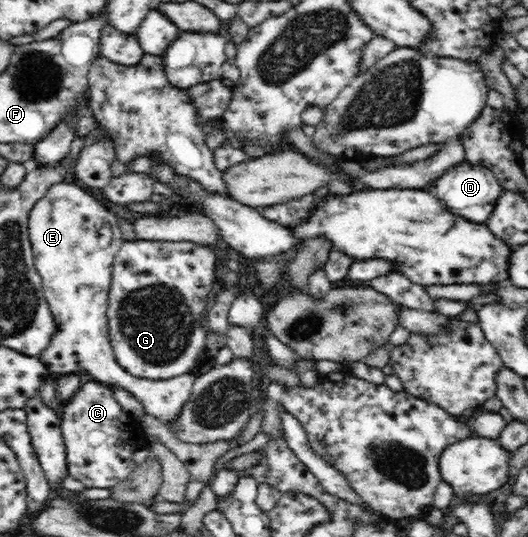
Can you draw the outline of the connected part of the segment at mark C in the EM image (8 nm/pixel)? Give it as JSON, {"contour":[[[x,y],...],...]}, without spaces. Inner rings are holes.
{"contour":[[[87,378],[61,408],[68,475],[81,481],[85,488],[109,488],[128,479],[136,468],[133,453],[143,449],[146,441],[145,431],[136,425],[136,418],[117,403],[112,390]]]}

